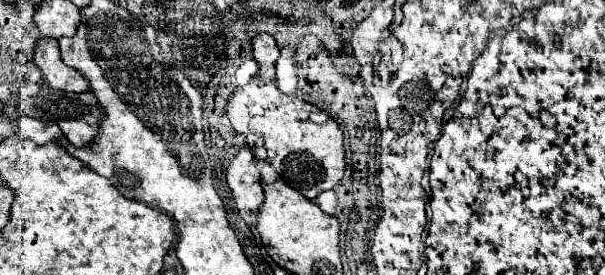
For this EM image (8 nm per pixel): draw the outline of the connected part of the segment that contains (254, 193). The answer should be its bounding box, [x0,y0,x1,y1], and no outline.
[226,147,264,215]

